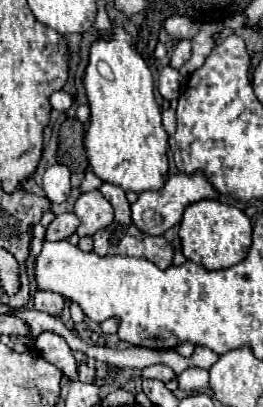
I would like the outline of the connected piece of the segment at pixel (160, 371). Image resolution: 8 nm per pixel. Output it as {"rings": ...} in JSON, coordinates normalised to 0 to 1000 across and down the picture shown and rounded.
{"rings":[[[582,894],[582,899],[544,904],[536,924],[544,929],[597,929],[597,934],[612,934],[612,939],[635,943],[635,939],[650,939],[665,929],[665,914],[635,894]]]}

